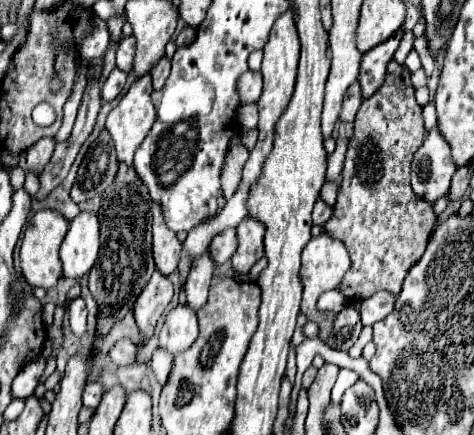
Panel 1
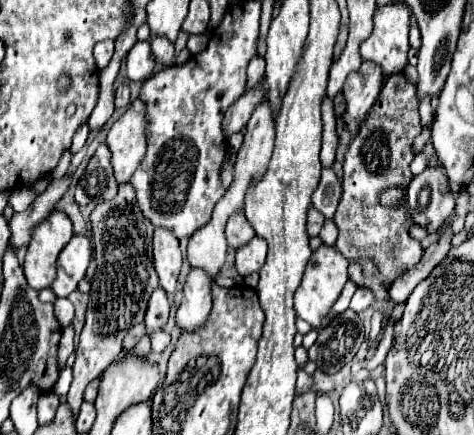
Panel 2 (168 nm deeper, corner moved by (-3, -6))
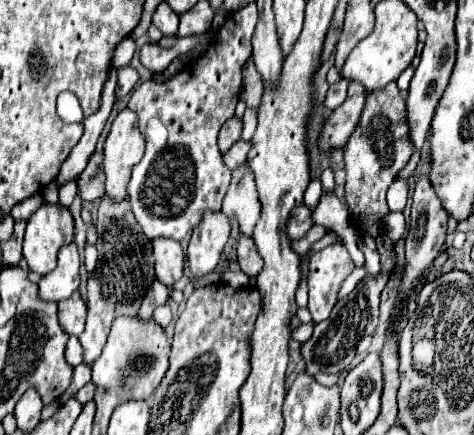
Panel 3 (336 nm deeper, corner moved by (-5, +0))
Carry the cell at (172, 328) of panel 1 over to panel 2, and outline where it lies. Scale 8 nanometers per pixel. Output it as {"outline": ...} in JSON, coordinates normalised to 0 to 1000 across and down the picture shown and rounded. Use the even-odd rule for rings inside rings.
{"outline":[[[403,616],[386,648],[386,694],[373,713],[378,759],[411,759],[424,749],[445,713],[449,639],[428,616]]]}

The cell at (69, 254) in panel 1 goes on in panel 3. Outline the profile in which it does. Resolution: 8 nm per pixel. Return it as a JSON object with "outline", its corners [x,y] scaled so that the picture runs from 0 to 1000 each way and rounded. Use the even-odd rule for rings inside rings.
{"outline":[[[150,556],[124,575],[120,616],[95,630],[82,648],[82,680],[99,694],[124,694],[146,685],[167,662],[167,575],[162,561]]]}

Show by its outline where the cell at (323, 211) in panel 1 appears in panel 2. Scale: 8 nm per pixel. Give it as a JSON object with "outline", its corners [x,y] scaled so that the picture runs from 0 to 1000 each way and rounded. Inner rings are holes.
{"outline":[[[665,478],[648,483],[648,538],[652,543],[673,543],[673,529],[677,529],[681,510],[686,510],[686,501],[681,501],[677,487],[669,487]]]}

